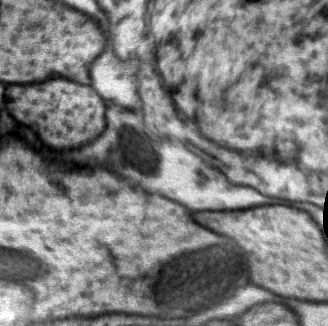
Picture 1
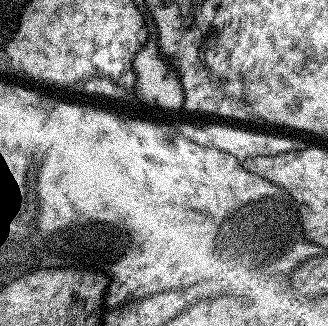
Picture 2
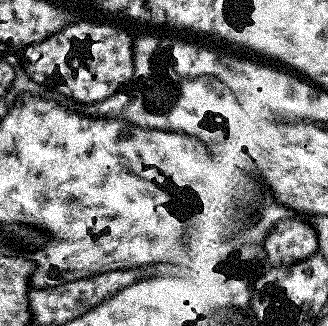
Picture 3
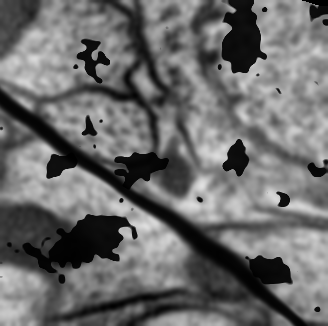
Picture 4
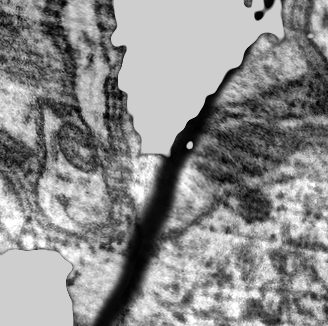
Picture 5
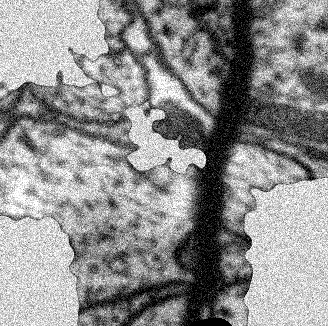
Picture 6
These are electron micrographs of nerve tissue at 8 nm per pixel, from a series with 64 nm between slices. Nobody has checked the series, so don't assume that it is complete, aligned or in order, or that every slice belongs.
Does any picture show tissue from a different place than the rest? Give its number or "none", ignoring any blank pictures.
5

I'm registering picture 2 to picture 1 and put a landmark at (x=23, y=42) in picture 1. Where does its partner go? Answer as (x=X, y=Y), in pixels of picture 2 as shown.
(x=64, y=27)

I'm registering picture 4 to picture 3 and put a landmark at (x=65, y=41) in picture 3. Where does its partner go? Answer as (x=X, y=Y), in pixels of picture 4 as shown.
(x=88, y=104)

